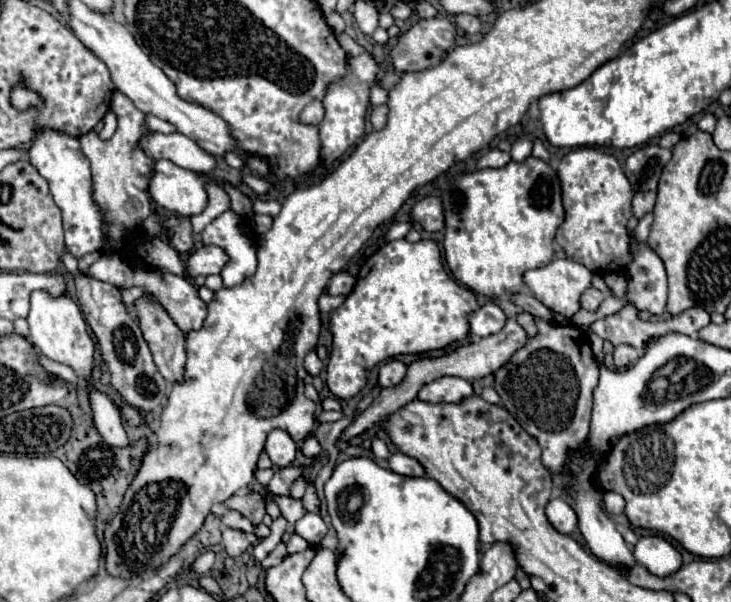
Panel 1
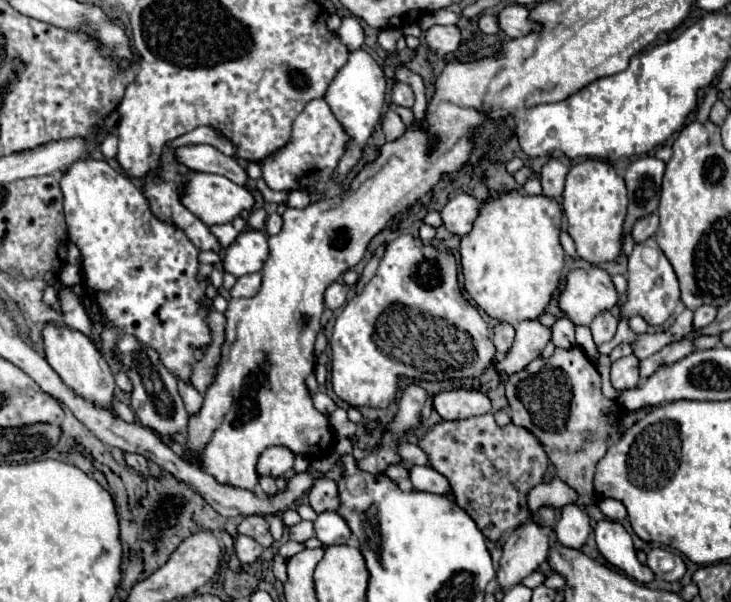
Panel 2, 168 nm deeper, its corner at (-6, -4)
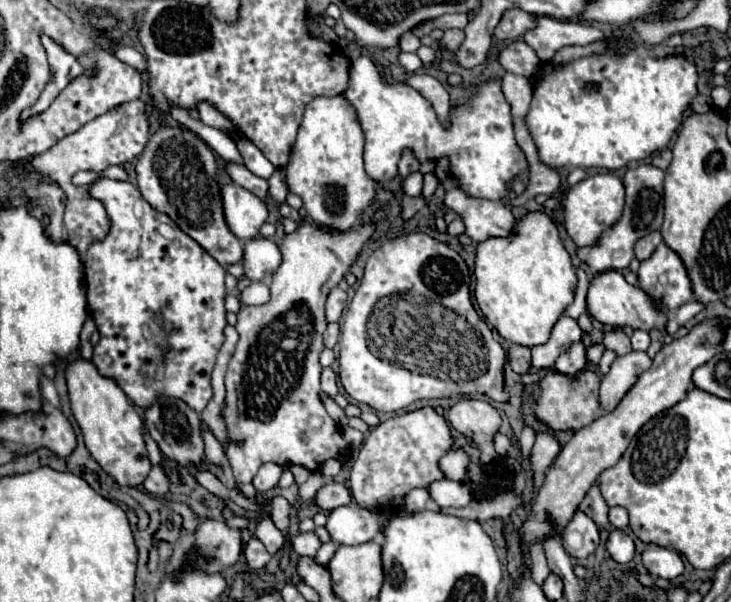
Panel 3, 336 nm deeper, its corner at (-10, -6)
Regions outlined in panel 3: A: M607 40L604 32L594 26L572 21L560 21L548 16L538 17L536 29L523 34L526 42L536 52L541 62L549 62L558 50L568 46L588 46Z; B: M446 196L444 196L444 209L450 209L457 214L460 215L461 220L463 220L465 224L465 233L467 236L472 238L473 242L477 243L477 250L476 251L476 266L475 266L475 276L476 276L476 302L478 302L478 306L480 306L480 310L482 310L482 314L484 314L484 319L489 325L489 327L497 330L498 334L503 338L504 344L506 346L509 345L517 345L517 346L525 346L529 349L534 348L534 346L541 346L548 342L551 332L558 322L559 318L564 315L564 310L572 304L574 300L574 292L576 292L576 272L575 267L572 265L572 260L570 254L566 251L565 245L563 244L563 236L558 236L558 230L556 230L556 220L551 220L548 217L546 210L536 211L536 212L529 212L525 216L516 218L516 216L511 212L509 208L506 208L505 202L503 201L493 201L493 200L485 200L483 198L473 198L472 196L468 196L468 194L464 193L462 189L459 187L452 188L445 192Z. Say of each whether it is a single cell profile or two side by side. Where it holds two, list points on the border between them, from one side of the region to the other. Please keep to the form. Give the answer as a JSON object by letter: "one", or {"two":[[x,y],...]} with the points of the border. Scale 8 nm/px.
{"A":"one","B":{"two":[[519,219],[514,231],[509,236],[489,237],[477,243]]}}

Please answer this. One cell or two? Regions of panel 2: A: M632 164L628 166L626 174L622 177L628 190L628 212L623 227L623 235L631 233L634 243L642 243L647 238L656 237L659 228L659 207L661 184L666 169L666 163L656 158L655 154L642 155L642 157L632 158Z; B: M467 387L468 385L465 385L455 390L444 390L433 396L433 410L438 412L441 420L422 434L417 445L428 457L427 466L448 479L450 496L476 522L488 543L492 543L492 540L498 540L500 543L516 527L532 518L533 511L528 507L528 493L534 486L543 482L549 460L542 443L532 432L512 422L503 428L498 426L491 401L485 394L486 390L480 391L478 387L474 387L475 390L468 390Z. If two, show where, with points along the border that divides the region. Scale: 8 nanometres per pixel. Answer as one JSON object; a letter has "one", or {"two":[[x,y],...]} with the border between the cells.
{"A":{"two":[[656,211],[654,210],[641,216],[632,225],[631,232]]},"B":{"two":[[491,411],[485,411],[480,415],[469,415],[462,419],[441,420]]}}

